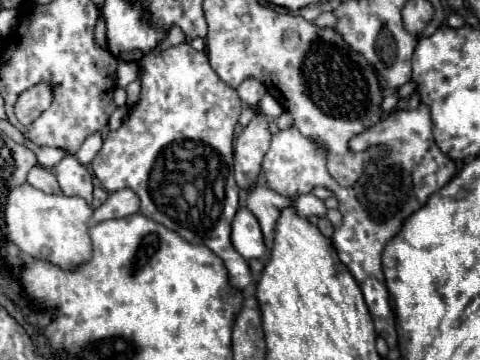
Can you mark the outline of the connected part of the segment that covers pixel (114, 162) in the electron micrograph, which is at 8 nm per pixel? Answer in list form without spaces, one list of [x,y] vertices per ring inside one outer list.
[[[189,43],[161,53],[151,51],[139,65],[143,67],[141,99],[129,111],[123,125],[117,131],[107,133],[101,151],[91,161],[93,173],[109,193],[125,187],[133,189],[141,199],[141,213],[145,217],[179,233],[189,243],[207,245],[223,259],[231,285],[245,289],[253,277],[247,261],[231,245],[231,221],[239,209],[239,187],[233,179],[233,131],[243,109],[241,99],[237,99],[233,87],[221,83],[219,75],[209,65],[207,55],[195,51]]]

